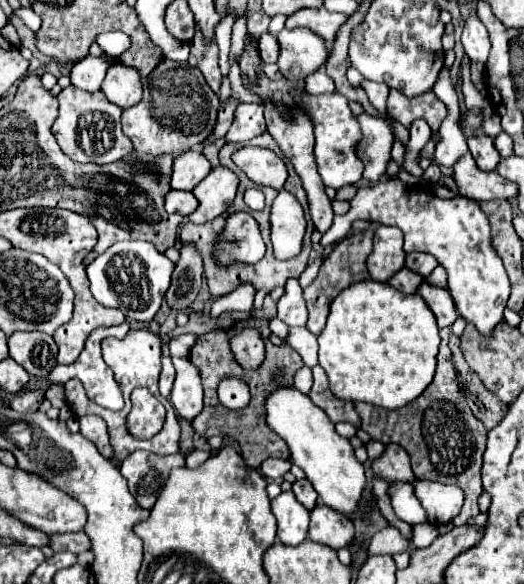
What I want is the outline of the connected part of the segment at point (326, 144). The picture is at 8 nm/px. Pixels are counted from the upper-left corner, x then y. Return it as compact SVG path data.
M290 91L292 95L300 95L300 103L306 103L308 113L316 125L316 143L318 143L318 173L326 187L342 189L346 185L354 185L362 179L362 161L356 155L356 143L360 141L360 127L356 117L352 115L348 101L340 93L330 95L310 95L306 91Z

